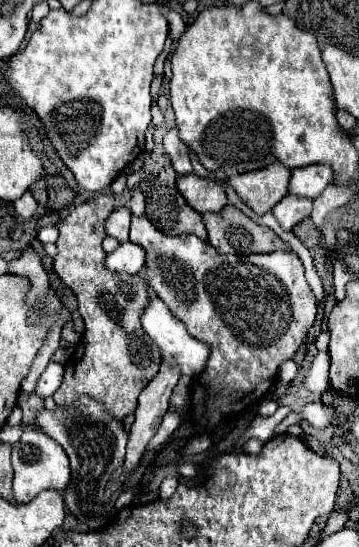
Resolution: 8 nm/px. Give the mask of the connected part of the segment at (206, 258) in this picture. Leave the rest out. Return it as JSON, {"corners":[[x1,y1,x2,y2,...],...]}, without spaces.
{"corners":[[132,216,130,240,146,250,146,268,148,268,146,280,152,286,152,290,160,296,164,304,168,304,172,314,186,324,190,336,210,344,212,348,208,366,204,374,198,376,198,381,208,384,206,408,202,414,194,414,196,424,200,426,200,436,190,440,186,446,186,454,198,454,204,452,210,444,210,438,204,432,210,420,212,428,218,424,222,414,240,412,250,404,254,406,264,394,266,398,278,366,294,356,294,352,304,342,308,330,312,328,316,320,316,298,304,278,304,266,300,258,290,252,250,254,250,256,218,254,214,246,202,242,194,234,184,234,180,238,162,234,158,228,154,228,154,224,146,216]]}

